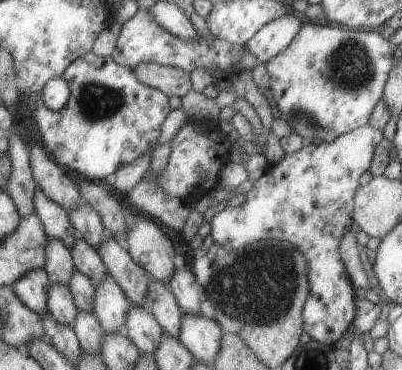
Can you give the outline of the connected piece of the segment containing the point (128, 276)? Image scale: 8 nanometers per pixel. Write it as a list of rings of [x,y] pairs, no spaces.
[[[105,231],[101,245],[97,247],[97,253],[105,264],[107,274],[119,285],[125,297],[137,307],[145,307],[145,295],[147,295],[146,271],[137,265],[122,243],[117,238]]]

